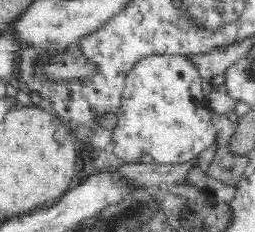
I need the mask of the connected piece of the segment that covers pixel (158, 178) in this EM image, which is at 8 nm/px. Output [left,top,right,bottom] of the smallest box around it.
[118,156,201,190]

